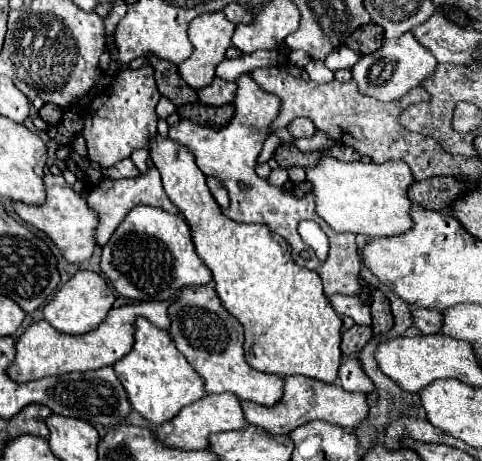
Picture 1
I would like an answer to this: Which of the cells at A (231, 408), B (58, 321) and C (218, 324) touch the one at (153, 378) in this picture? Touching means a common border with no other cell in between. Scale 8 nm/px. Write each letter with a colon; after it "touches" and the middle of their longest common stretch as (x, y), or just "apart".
A: touches (179, 411)
B: apart
C: touches (187, 361)

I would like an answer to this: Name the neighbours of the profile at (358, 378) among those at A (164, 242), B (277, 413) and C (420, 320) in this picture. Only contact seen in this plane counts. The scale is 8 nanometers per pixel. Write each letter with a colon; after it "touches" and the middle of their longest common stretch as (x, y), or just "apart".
A: apart
B: touches (348, 390)
C: apart

